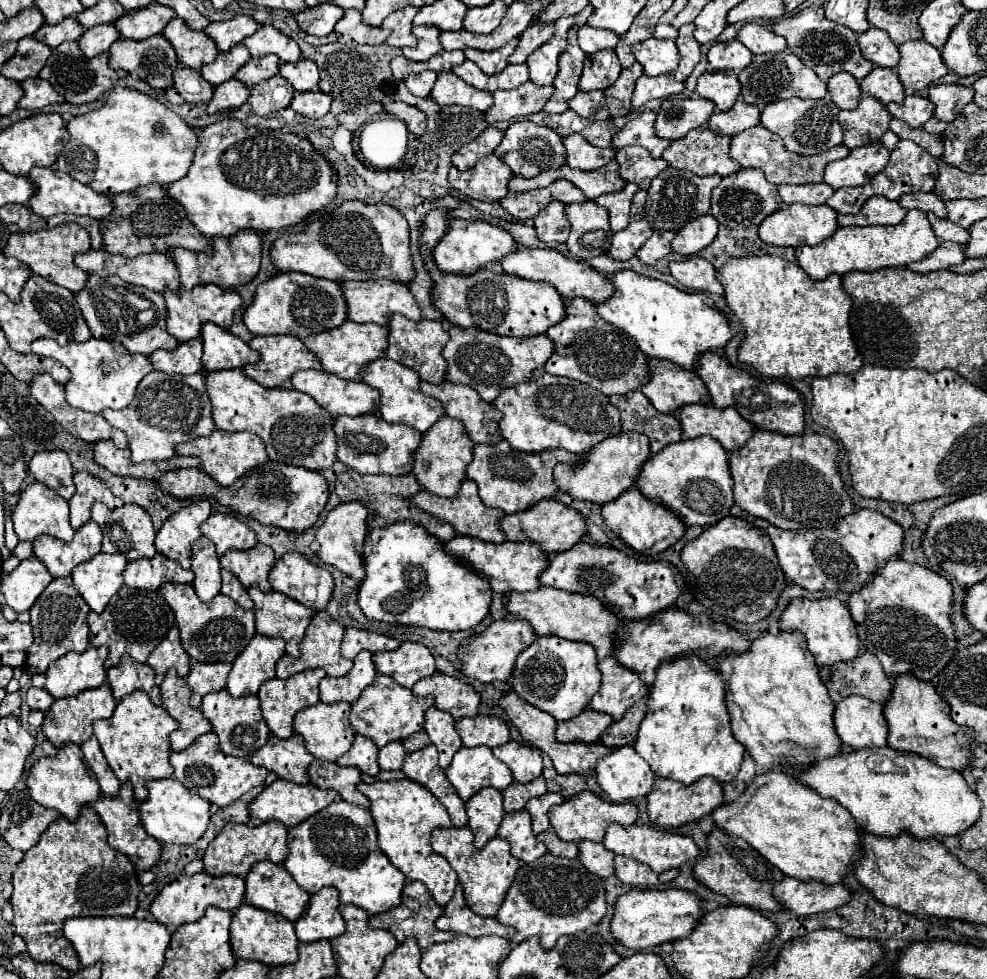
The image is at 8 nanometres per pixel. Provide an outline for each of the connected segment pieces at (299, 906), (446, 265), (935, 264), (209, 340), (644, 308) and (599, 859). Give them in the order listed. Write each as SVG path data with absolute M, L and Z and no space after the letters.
M259 861L245 879L245 903L283 915L289 921L299 919L303 913L309 893L303 891L285 867L271 861Z
M451 219L447 233L437 243L433 255L435 255L435 261L441 271L473 275L491 263L499 263L511 251L517 251L517 241L509 235L509 231L489 225L485 221L473 223L473 221L463 221L463 219Z
M939 243L939 247L929 253L927 257L907 263L907 269L915 271L915 273L931 273L937 269L947 269L953 263L963 263L965 255L959 243Z
M205 323L203 337L203 367L207 373L223 369L243 369L249 363L259 361L259 353L253 351L233 333L219 329L215 323Z
M633 271L615 273L613 283L617 287L615 295L599 303L597 313L617 329L629 333L647 357L667 359L683 369L695 369L703 353L723 349L735 335L727 317L707 293L685 293L669 283Z
M579 841L577 849L579 849L579 861L593 875L599 875L601 879L607 879L615 873L615 869L613 869L613 857L615 855L611 851L607 851L601 843Z

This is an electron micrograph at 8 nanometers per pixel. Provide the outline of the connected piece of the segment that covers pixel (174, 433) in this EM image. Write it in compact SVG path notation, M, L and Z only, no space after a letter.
M151 371L137 387L137 395L131 401L129 407L121 411L107 409L103 411L103 417L117 429L121 429L129 439L129 449L133 453L135 463L141 461L161 461L171 459L177 455L175 447L179 443L193 441L197 437L209 437L215 431L215 423L211 417L211 401L205 389L205 373L193 373L193 375L165 375L161 371Z

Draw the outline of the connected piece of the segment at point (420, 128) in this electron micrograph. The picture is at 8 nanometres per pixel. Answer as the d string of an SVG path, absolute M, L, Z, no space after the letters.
M393 101L393 103L385 105L385 109L387 109L387 113L391 113L393 117L405 121L407 129L409 129L417 139L423 135L425 127L427 127L427 117L425 117L423 111L411 107L411 105L407 105L407 103L399 103L399 101Z

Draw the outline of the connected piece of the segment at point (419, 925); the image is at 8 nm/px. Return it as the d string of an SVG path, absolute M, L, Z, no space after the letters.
M409 881L409 883L405 883L405 887L401 891L401 903L395 909L387 911L387 913L369 915L369 925L375 927L375 929L387 929L387 931L391 931L399 943L403 943L407 937L417 937L421 951L425 951L431 943L451 941L455 937L453 933L445 933L445 931L439 931L435 927L435 919L441 913L443 913L443 907L439 907L435 903L435 899L427 891L427 887L423 883L419 883L419 881Z

